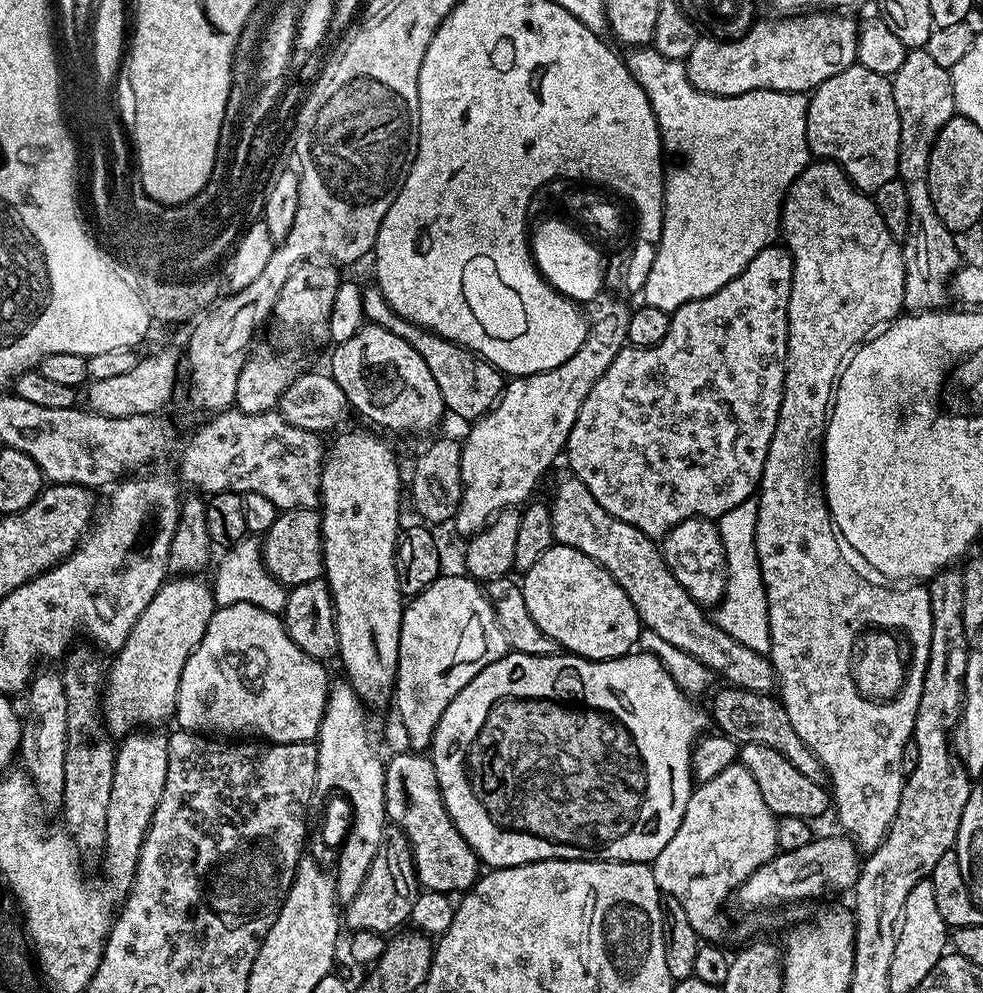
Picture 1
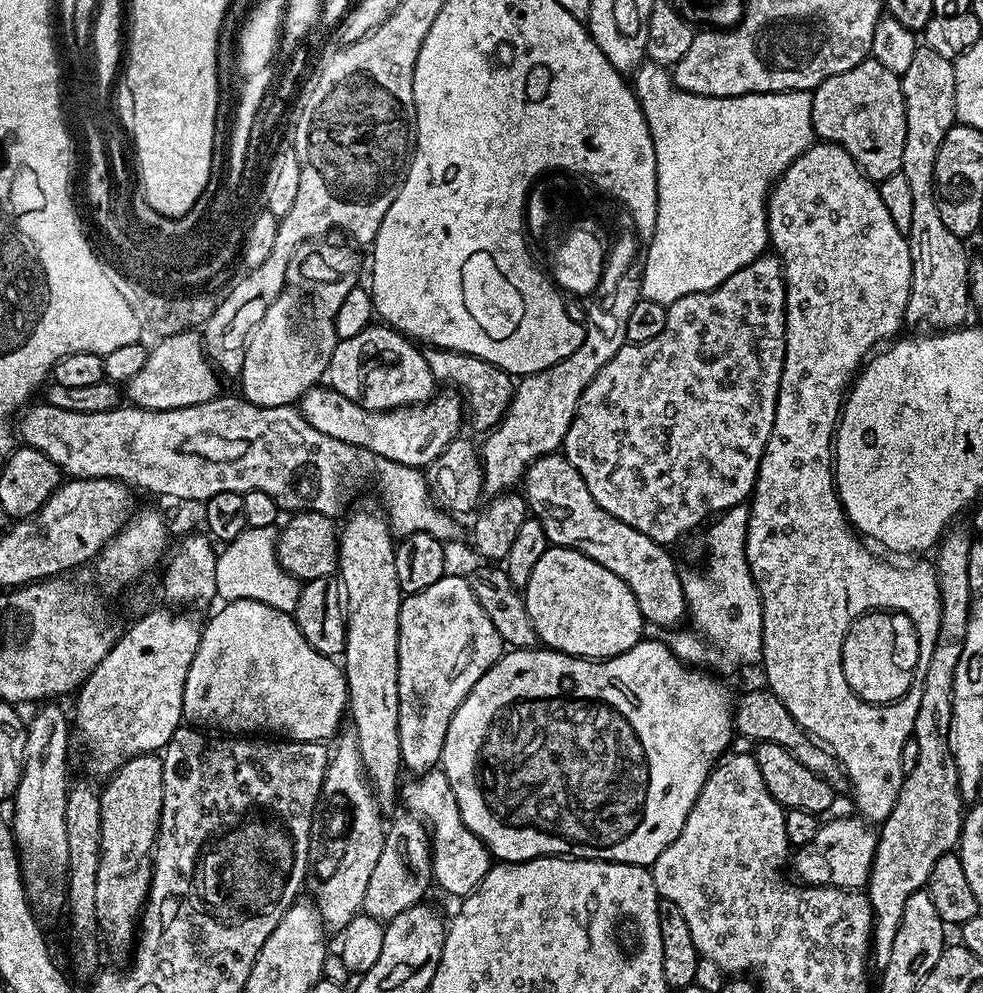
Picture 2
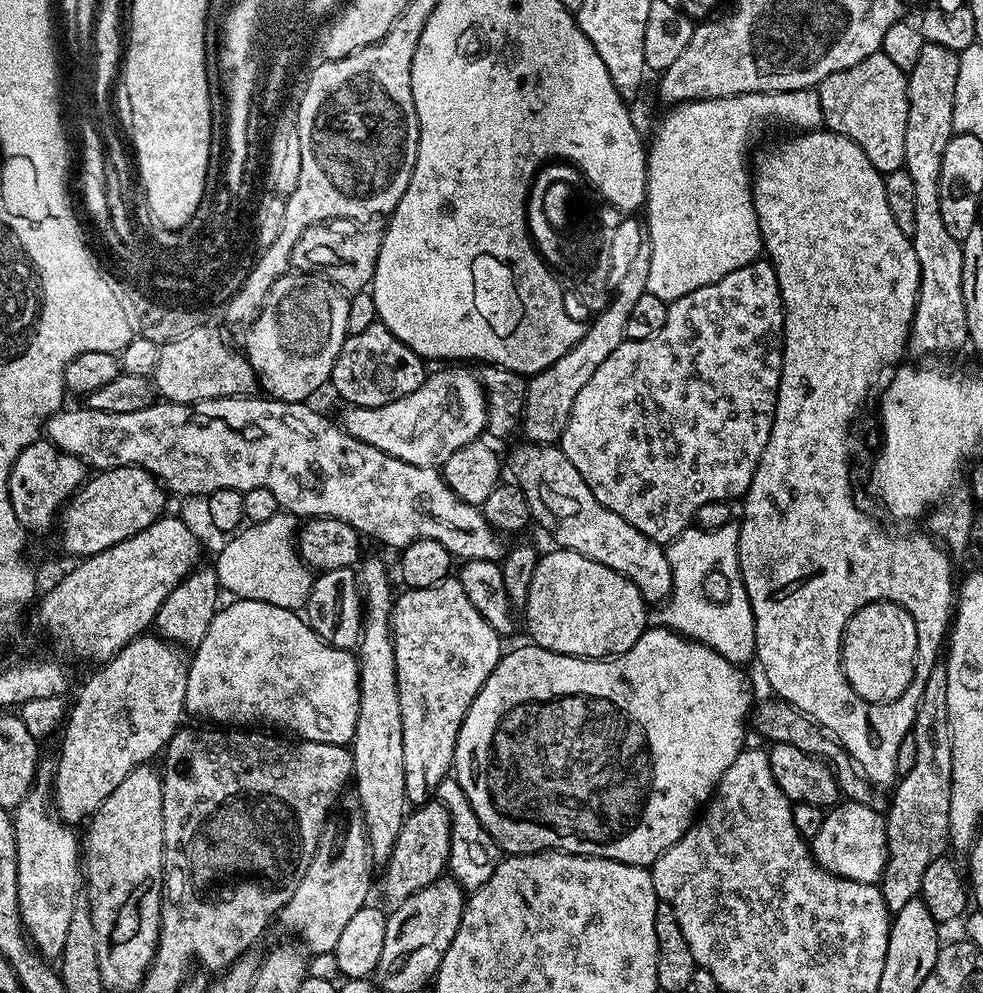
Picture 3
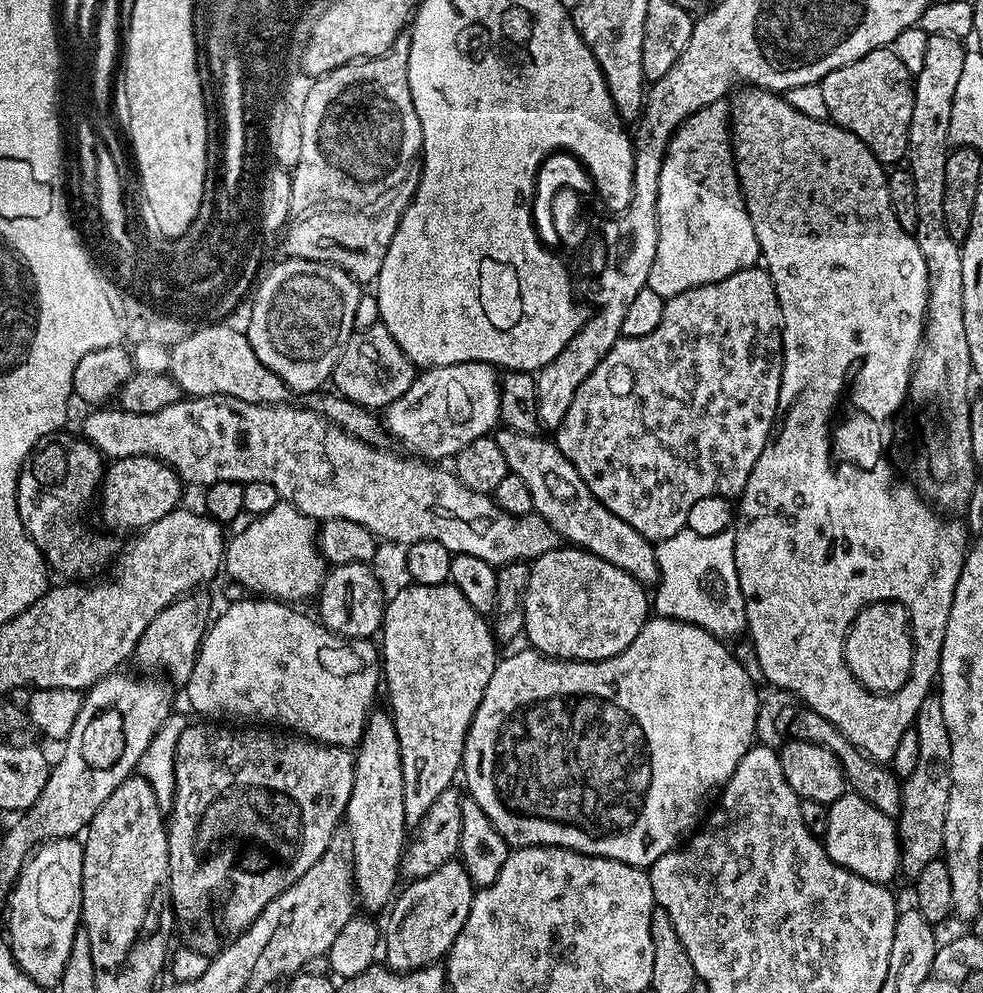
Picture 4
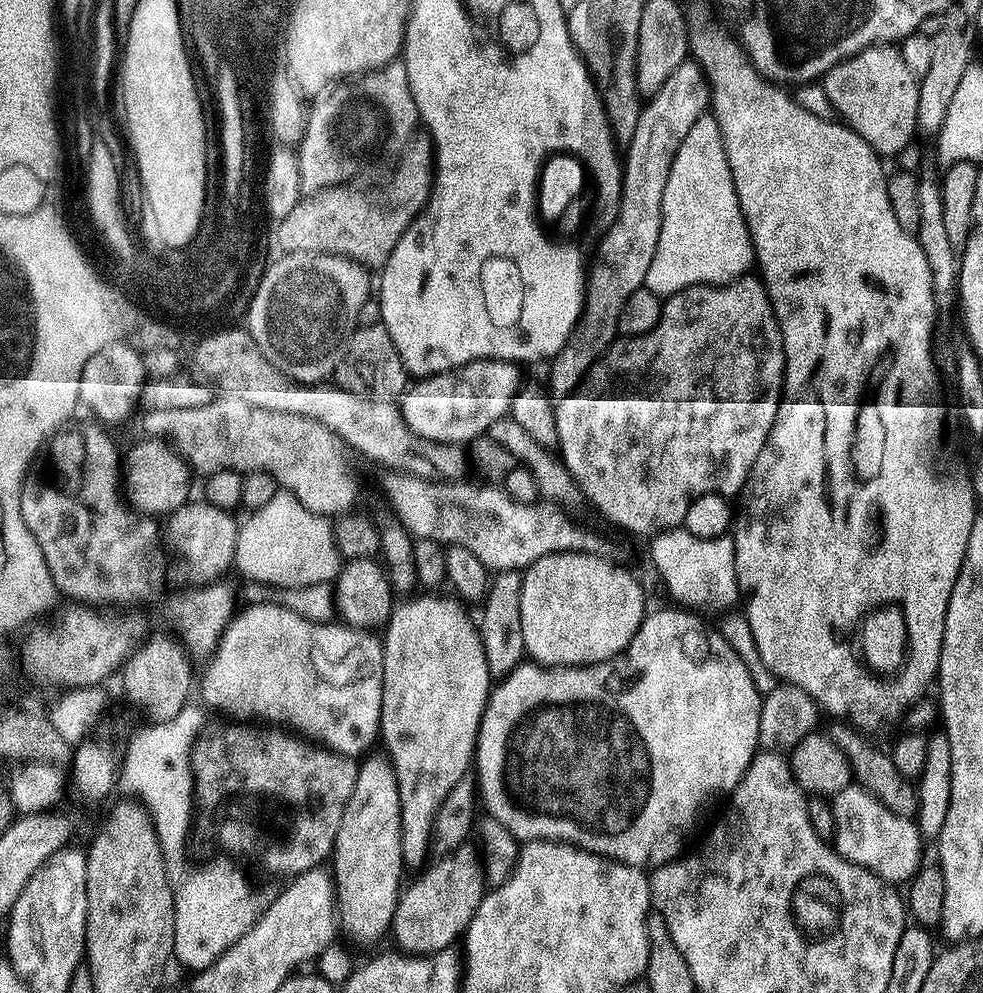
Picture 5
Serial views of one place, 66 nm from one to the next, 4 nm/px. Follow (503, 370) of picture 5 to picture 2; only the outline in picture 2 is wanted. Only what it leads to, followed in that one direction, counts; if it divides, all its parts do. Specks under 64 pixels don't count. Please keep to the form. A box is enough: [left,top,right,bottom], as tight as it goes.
[298,384,464,470]

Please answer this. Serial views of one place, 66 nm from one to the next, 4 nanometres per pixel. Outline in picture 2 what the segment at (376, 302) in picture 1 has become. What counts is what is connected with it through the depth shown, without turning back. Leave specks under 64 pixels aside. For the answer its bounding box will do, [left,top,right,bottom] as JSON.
[423,348,514,434]

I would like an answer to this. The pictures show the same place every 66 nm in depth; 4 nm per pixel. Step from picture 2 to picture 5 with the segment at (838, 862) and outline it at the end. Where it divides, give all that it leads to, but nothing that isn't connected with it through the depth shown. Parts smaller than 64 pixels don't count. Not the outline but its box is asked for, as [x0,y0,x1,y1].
[830,782,925,886]

